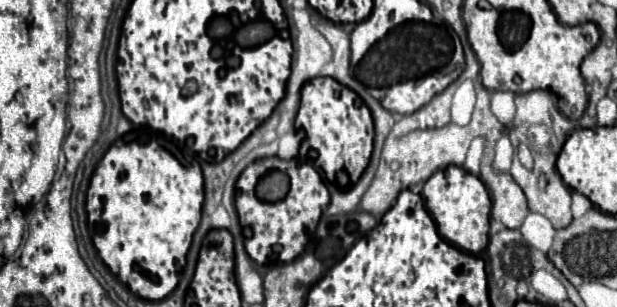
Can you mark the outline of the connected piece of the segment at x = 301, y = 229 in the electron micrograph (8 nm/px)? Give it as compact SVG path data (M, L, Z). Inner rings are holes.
M278 157L258 159L256 163L252 163L244 169L236 187L238 187L236 209L240 215L240 225L248 227L252 231L252 237L246 239L246 251L258 265L276 265L276 263L286 263L286 261L292 261L294 257L298 257L302 253L302 249L306 247L310 235L314 233L314 229L320 221L320 215L324 213L324 209L330 201L328 187L324 185L320 173L302 159L288 159L288 161L278 159ZM264 163L268 165L266 169L262 169ZM270 169L284 169L290 175L290 183L292 183L288 195L276 203L260 201L254 195L254 187L258 183L258 179L262 177L258 173L266 173Z

